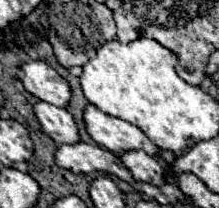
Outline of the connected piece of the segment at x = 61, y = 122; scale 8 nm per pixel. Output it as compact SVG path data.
M39 101L35 103L33 113L39 119L43 133L49 135L55 143L77 143L79 141L77 125L67 109Z

